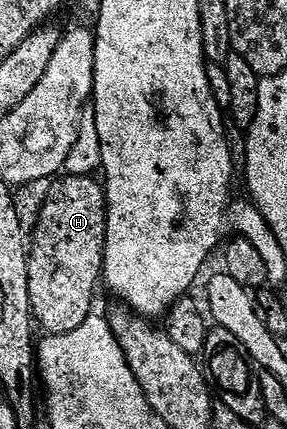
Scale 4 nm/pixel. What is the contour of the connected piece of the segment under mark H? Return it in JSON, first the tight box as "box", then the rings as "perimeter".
{"box":[27,174,107,335],"perimeter":[[[67,174],[58,180],[52,181],[50,186],[52,198],[39,210],[39,219],[35,222],[35,234],[33,230],[29,238],[29,253],[27,255],[27,263],[29,264],[29,304],[31,305],[31,316],[36,327],[38,327],[44,335],[74,332],[75,329],[81,328],[81,324],[85,324],[87,317],[96,309],[95,289],[101,286],[101,279],[103,277],[103,240],[107,236],[107,196],[104,183],[100,181],[98,177],[89,174],[85,176]]]}

